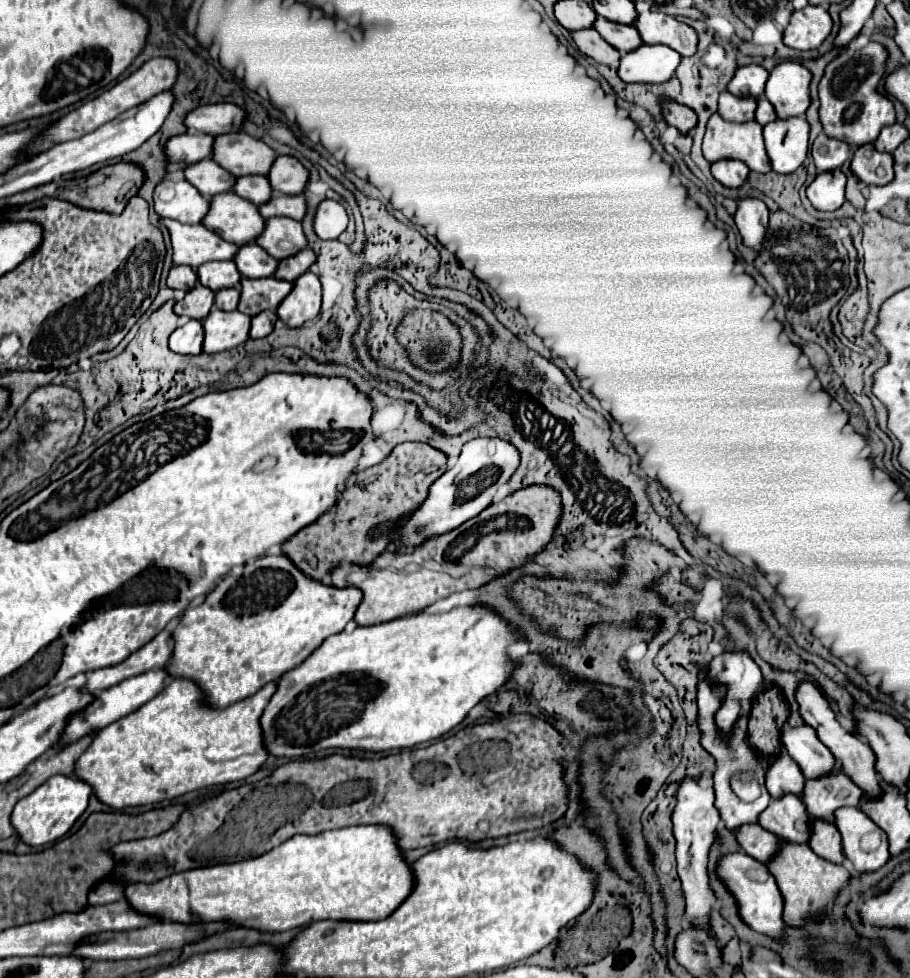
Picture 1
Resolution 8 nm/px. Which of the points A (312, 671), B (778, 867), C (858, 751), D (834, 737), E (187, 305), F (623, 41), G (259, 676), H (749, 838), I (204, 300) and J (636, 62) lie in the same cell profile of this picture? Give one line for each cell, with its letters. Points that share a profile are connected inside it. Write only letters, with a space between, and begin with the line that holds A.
A
B
C D
E I
F
G
H
J

